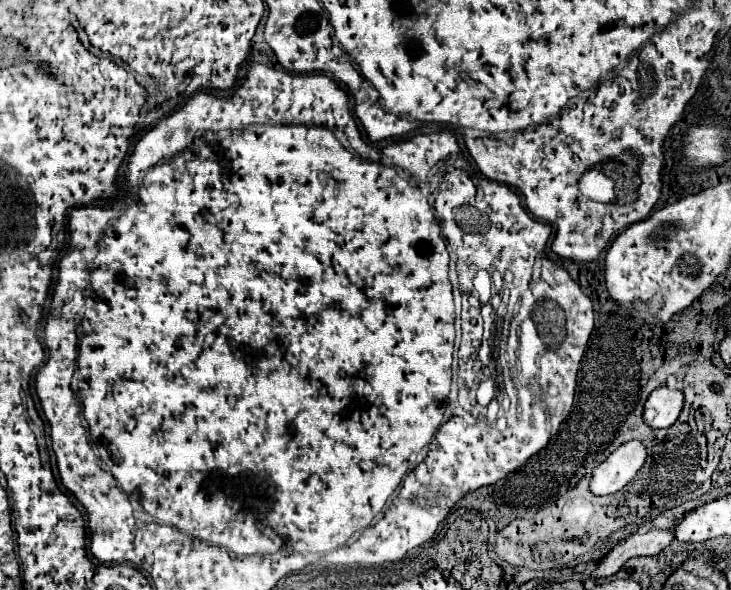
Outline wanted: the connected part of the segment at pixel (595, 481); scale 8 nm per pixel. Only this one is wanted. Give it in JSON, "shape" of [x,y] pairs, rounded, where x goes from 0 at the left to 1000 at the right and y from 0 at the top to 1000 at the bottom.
{"shape":[[[876,747],[848,754],[829,781],[824,781],[807,808],[810,839],[837,839],[859,822],[884,781],[884,758]]]}

